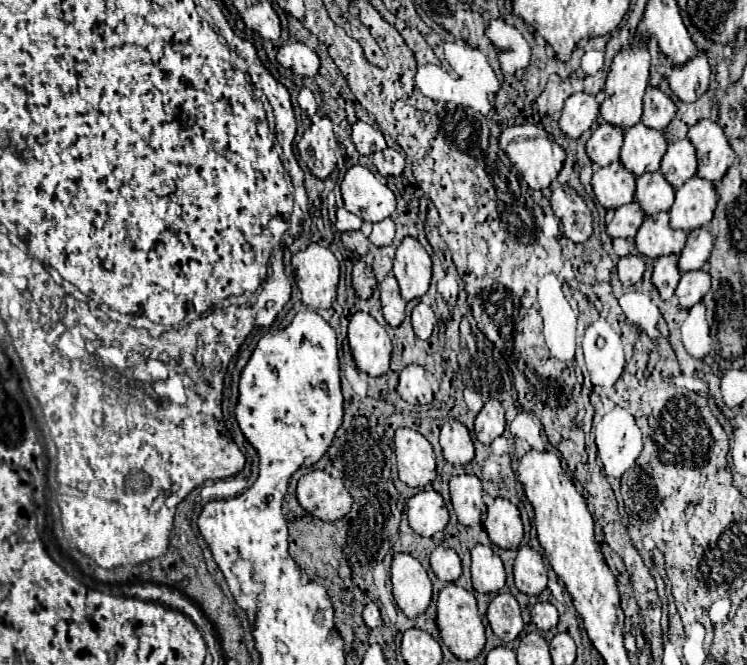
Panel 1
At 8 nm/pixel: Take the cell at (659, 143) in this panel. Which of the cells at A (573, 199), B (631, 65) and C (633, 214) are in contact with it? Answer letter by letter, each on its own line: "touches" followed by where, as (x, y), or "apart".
A: apart
B: touches (632, 126)
C: apart

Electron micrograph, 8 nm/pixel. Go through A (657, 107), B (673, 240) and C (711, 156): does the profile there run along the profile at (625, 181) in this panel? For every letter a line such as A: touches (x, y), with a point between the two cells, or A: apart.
A: apart
B: apart
C: apart

